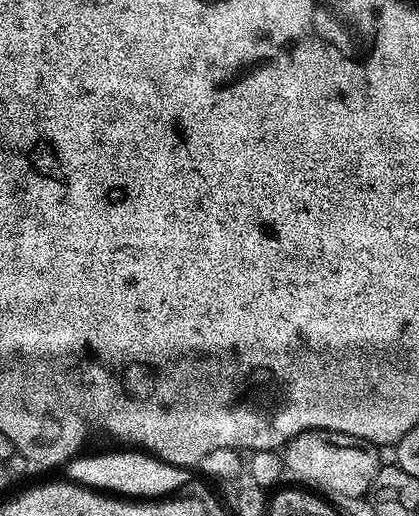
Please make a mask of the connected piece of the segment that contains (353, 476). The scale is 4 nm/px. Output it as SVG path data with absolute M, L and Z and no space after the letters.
M319 428L298 434L288 441L282 449L282 455L287 475L293 476L297 485L307 486L332 498L336 494L360 498L372 487L376 471L382 467L376 449L377 445L368 444L362 438Z

